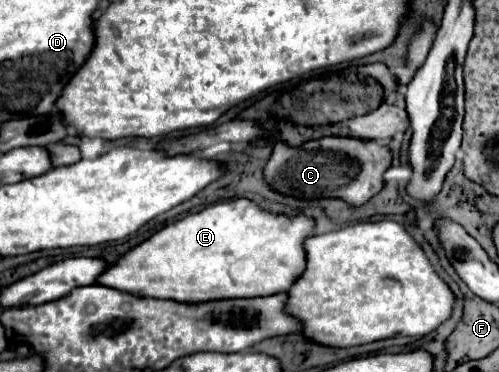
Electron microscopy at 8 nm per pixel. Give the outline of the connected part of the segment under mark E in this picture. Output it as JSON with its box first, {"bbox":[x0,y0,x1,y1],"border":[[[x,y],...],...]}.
{"bbox":[97,198,313,304],"border":[[[247,198],[227,200],[161,228],[151,238],[123,254],[113,266],[105,268],[105,272],[101,272],[101,276],[97,278],[97,284],[117,288],[133,296],[177,300],[185,304],[203,304],[205,300],[253,298],[287,292],[289,286],[297,280],[297,276],[301,276],[305,270],[303,242],[307,240],[311,228],[313,220],[307,216],[275,216],[257,208]]]}

